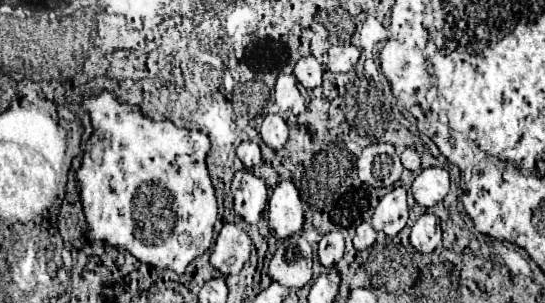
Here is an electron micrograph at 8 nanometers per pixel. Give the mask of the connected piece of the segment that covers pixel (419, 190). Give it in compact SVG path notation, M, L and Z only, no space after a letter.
M440 167L422 169L420 175L412 183L412 195L416 203L426 209L440 203L448 195L448 189L450 189L448 173Z

